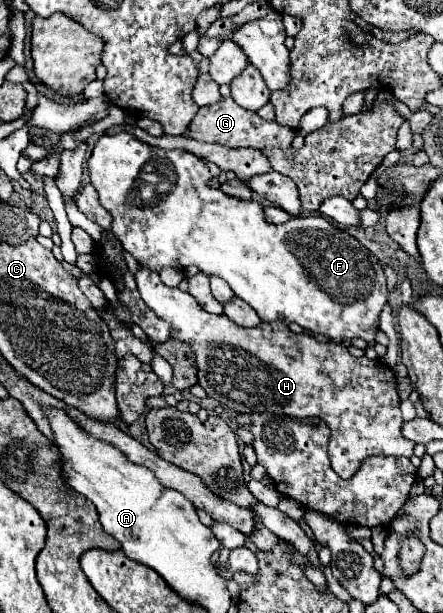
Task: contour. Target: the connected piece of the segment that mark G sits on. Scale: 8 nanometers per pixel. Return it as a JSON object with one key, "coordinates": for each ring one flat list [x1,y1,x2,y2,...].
{"coordinates":[[220,98,218,102,210,106,202,106,196,118,192,120,190,128,186,130,188,138,200,140,200,142,214,142,214,144,228,146,228,148,258,148,258,150,266,146,290,148,294,134,296,132,292,128,286,128,278,122,266,122,256,112,240,108,232,98]]}

